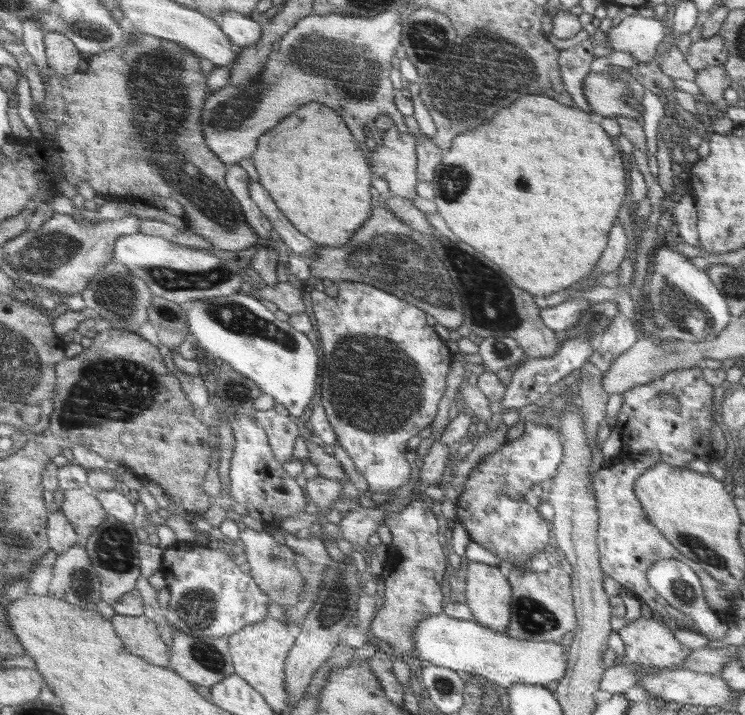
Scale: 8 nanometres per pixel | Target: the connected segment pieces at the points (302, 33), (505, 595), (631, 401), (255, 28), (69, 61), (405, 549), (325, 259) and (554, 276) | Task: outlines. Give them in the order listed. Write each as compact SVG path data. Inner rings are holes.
M387 10L387 12L382 12L382 14L376 16L342 16L340 14L328 14L315 15L311 13L309 16L301 18L295 27L290 29L284 37L282 37L276 46L278 48L272 52L267 60L266 66L262 69L260 75L258 75L252 82L245 85L226 85L220 90L216 90L213 94L210 94L205 100L205 106L203 107L201 124L203 128L203 135L205 136L206 144L209 146L210 150L214 151L218 156L221 156L223 163L236 165L238 161L242 159L250 159L253 152L257 150L257 142L261 135L264 135L266 131L274 127L276 122L280 122L282 118L292 114L297 108L300 108L308 103L320 103L333 108L336 112L340 113L341 117L348 125L350 132L354 136L358 137L358 140L364 140L365 134L363 126L367 126L372 123L380 114L386 114L392 118L395 122L396 128L402 130L404 129L404 115L398 112L395 107L394 98L394 88L392 88L392 82L388 78L388 74L392 72L392 65L390 63L391 58L396 52L396 48L400 46L400 36L402 36L402 22L400 22L400 14L398 10Z
M470 561L466 571L467 587L461 599L470 607L473 620L478 624L504 633L508 626L510 626L512 619L513 596L512 585L505 575L505 569L498 566L493 567L482 562Z
M701 365L667 372L648 384L638 385L635 390L623 393L624 401L616 423L623 442L621 450L610 461L610 466L605 465L603 470L598 470L594 479L600 516L597 541L605 576L634 592L639 601L650 608L653 618L673 631L691 628L696 625L695 620L661 597L647 579L647 572L657 560L688 562L688 559L666 540L658 527L646 519L647 514L634 492L634 484L642 473L661 460L670 466L685 468L692 460L704 460L708 463L717 459L710 446L712 386L702 376ZM660 392L669 392L676 396L680 403L679 409L666 408L658 395Z
M226 12L224 16L215 18L220 29L222 29L232 44L240 47L252 47L261 39L261 24L254 22L245 14L238 12Z
M51 32L46 35L47 55L52 69L70 76L80 72L82 51L78 45L64 33Z
M422 499L413 501L400 512L387 514L385 525L392 534L389 544L389 566L382 572L385 581L384 604L377 609L371 622L370 635L374 641L384 640L400 659L415 650L411 639L415 626L429 616L443 612L443 594L440 589L446 568L447 549L440 545L438 521Z
M377 204L374 216L354 232L353 239L340 247L322 245L310 264L313 281L351 281L373 285L394 293L430 313L437 324L456 330L463 323L463 302L445 265L434 254L429 238L400 221L386 206Z
M546 95L522 96L522 100L516 100L510 108L504 108L502 112L498 112L498 116L490 120L486 126L480 126L474 132L464 132L462 136L458 136L458 140L454 140L454 148L450 148L446 154L443 154L444 158L434 171L434 180L430 182L434 190L433 202L438 206L438 213L456 238L470 244L472 248L478 248L478 252L482 252L484 256L490 256L490 260L494 260L494 264L498 264L510 276L510 280L518 284L518 288L526 288L530 294L534 292L532 296L546 297L553 292L568 289L568 286L572 286L574 282L588 276L594 270L596 262L600 260L602 252L606 250L608 232L614 226L614 220L618 218L618 210L622 206L622 198L626 192L624 162L620 152L616 152L612 144L614 142L610 140L610 135L606 134L605 129L594 123L590 119L590 114L581 108L558 104L553 97ZM458 164L460 164L460 204L458 204Z

